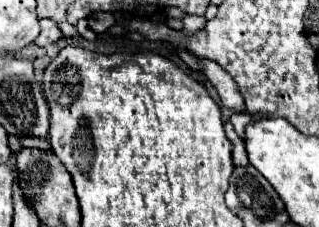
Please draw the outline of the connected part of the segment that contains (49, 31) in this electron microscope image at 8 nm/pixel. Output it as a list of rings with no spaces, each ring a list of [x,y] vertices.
[[[43,19],[43,21],[41,21],[41,33],[39,33],[39,37],[35,39],[35,45],[45,47],[45,45],[49,45],[49,43],[57,43],[61,37],[63,37],[63,33],[61,33],[61,29],[57,27],[57,23],[55,23],[55,21],[49,21],[49,19]]]

